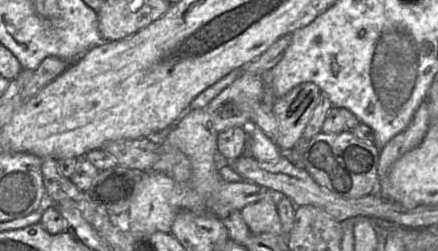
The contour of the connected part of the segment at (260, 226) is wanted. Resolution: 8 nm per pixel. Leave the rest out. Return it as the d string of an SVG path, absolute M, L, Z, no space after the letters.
M266 191L266 195L261 200L248 204L240 210L251 233L284 235L277 208L277 202L282 195L284 194Z

